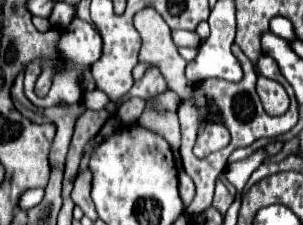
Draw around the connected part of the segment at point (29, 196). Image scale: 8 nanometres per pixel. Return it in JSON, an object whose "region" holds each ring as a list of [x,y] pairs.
{"region":[[[29,189],[29,191],[23,191],[23,197],[19,199],[19,207],[21,209],[31,209],[35,205],[39,205],[43,199],[43,189]]]}

